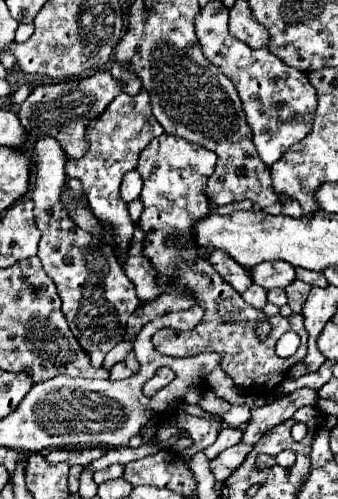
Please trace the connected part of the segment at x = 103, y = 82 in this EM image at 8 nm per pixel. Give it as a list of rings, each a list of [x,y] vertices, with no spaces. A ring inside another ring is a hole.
[[[96,72],[88,78],[70,78],[66,82],[56,84],[40,84],[32,90],[32,94],[20,104],[20,124],[26,128],[28,136],[52,136],[60,142],[66,158],[80,158],[86,152],[84,130],[90,120],[94,120],[110,100],[122,90],[122,82],[118,82],[110,72]]]

